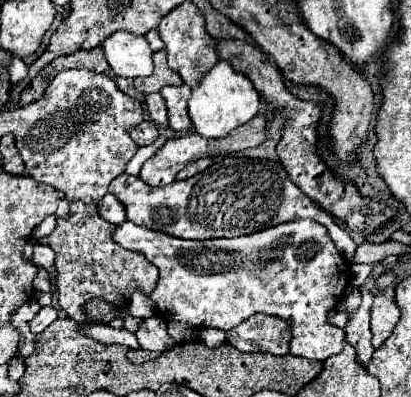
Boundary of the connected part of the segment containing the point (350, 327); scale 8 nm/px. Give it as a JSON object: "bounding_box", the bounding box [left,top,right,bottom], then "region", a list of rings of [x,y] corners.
{"bounding_box":[344,287,374,367],"region":[[[360,287],[360,295],[362,295],[362,303],[350,315],[344,331],[346,331],[346,339],[356,347],[358,363],[366,367],[374,353],[374,347],[370,343],[370,339],[372,339],[372,335],[370,335],[370,307],[372,307],[374,295],[366,287]]]}

